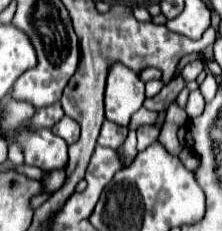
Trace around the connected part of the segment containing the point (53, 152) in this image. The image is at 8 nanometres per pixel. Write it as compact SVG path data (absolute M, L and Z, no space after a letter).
M50 129L24 131L16 135L16 141L24 147L26 165L40 167L42 171L64 169L68 163L68 145L62 137L56 137Z

